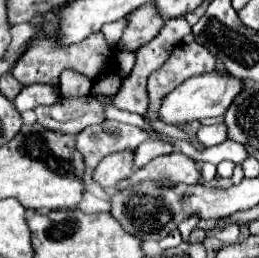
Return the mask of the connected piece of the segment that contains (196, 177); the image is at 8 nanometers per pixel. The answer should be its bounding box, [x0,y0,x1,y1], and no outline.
[116,152,200,188]

